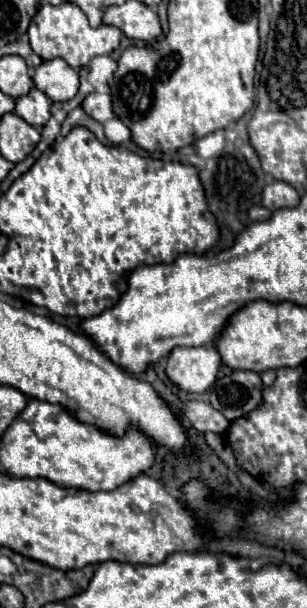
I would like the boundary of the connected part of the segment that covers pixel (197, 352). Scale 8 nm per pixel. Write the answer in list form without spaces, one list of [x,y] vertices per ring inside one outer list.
[[[214,346],[174,348],[166,362],[166,374],[184,392],[206,392],[216,382],[220,366]]]

